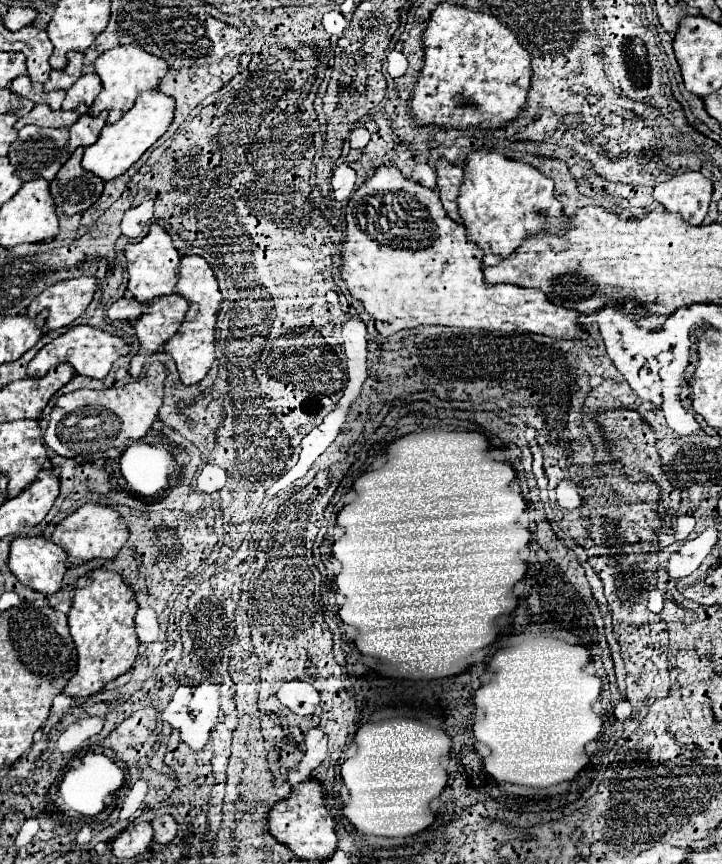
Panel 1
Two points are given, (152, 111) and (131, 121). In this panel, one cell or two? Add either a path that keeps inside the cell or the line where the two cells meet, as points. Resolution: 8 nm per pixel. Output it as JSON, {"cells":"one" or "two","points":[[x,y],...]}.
{"cells":"one","points":[[142,113]]}

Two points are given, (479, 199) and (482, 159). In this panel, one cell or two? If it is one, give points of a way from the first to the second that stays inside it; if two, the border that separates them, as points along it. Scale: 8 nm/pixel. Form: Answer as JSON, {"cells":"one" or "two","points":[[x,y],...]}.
{"cells":"one","points":[[482,180]]}

